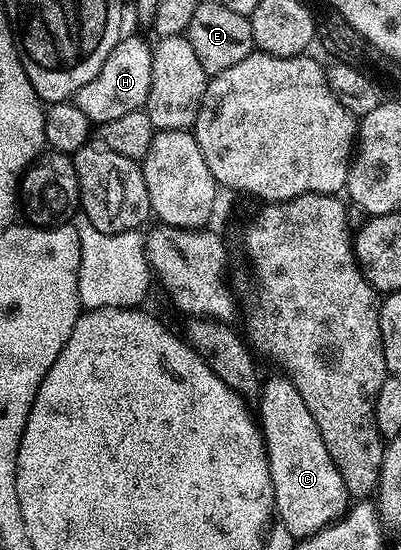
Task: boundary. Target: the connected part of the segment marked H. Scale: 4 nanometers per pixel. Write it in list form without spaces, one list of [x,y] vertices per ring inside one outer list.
[[[124,34],[117,45],[105,57],[101,65],[101,73],[93,77],[93,81],[81,85],[73,97],[73,102],[93,125],[102,125],[124,117],[127,113],[146,108],[149,97],[149,85],[153,75],[152,44],[146,43],[139,35]]]

